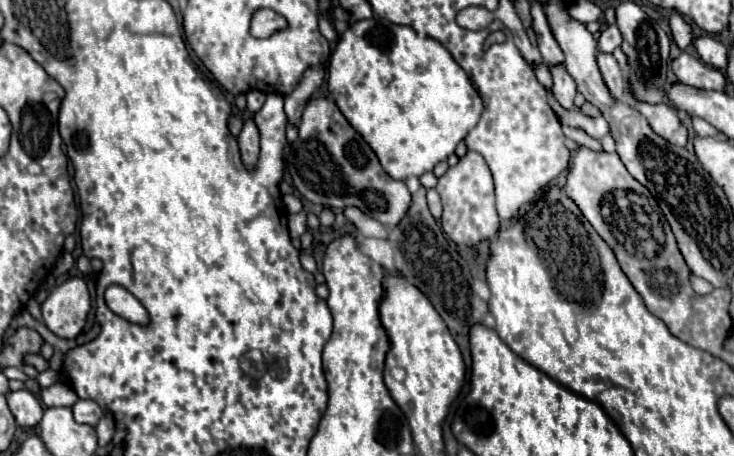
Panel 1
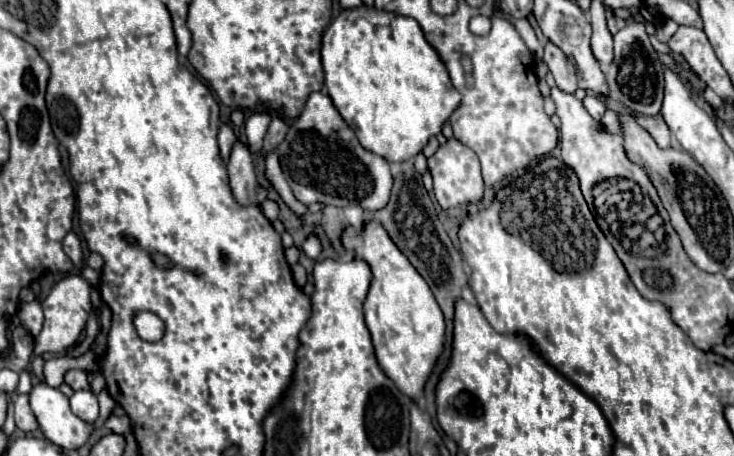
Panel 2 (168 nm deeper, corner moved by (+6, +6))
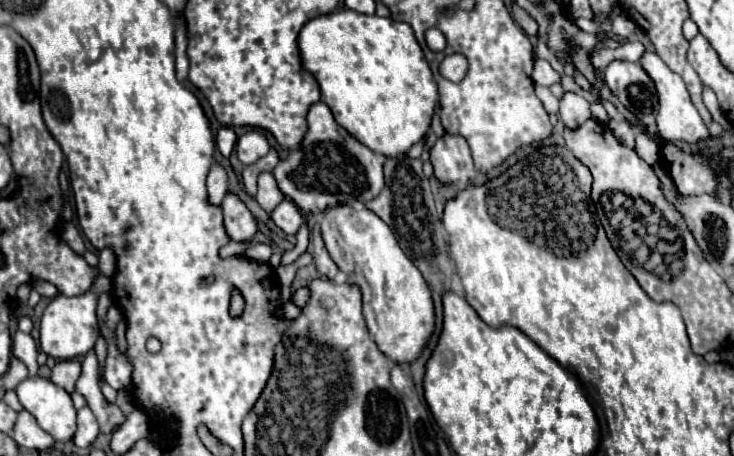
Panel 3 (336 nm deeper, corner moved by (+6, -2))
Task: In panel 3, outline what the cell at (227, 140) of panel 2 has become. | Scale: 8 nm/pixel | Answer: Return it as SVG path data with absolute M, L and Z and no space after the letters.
M212 163L206 185L208 185L208 199L210 199L210 203L220 205L222 197L228 191L228 173L226 173L226 167L220 165L220 163Z

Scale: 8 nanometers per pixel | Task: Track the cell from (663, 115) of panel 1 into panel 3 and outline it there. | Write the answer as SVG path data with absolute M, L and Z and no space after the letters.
M636 133L636 145L634 145L634 151L648 163L648 165L654 165L658 159L660 159L660 147L658 143L654 143L650 137L646 137L644 133Z

